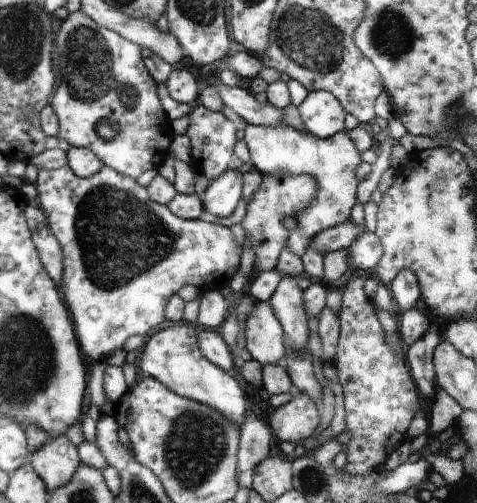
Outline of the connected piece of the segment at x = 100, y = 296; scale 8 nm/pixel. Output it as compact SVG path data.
M69 164L66 167L58 168L57 170L40 170L39 178L35 182L38 189L38 198L41 201L43 210L49 216L49 224L53 227L57 238L61 241L65 254L65 280L63 280L62 288L65 293L66 301L69 302L69 308L73 310L73 320L77 324L78 338L81 338L81 346L85 348L85 354L89 356L95 363L109 361L111 356L119 350L125 350L125 344L131 336L140 334L147 339L156 330L162 328L164 323L167 323L165 314L167 309L165 304L167 300L171 300L173 296L177 296L177 292L187 286L193 284L202 292L219 291L223 286L229 286L229 280L236 276L235 272L239 272L242 261L241 250L235 246L233 236L231 236L230 228L211 223L210 221L202 221L201 219L189 220L183 219L175 214L166 206L153 199L149 194L149 187L142 186L133 177L121 174L117 168L105 166L99 174L95 174L91 178L81 178L80 175L73 170Z

